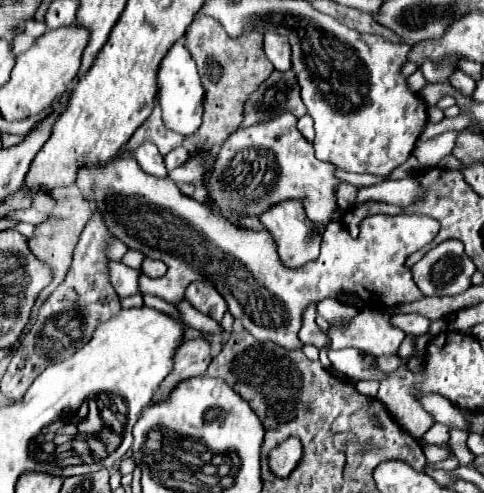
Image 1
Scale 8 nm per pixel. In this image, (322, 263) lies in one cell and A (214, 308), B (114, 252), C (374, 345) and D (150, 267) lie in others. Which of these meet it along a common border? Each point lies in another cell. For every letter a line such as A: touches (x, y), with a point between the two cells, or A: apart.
A: touches (213, 285)
B: touches (121, 241)
C: touches (376, 306)
D: touches (158, 260)

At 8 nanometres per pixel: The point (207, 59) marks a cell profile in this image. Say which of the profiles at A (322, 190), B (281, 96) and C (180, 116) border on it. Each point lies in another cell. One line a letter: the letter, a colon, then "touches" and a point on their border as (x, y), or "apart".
A: touches (227, 138)
B: touches (249, 97)
C: touches (200, 82)

